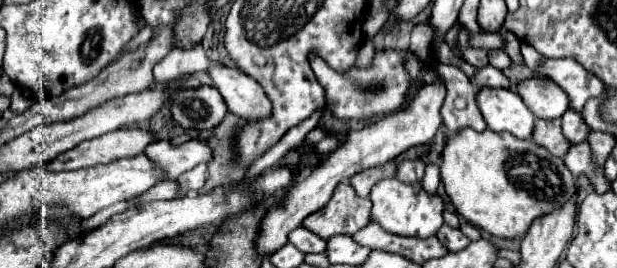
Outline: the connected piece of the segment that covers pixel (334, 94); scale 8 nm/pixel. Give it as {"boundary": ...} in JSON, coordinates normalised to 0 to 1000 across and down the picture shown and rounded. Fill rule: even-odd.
{"boundary":[[[611,190],[598,250],[566,250],[562,265],[540,265],[517,205],[504,213],[504,257],[511,265],[514,302],[527,332],[527,377],[530,407],[540,422],[540,437],[553,451],[569,451],[569,444],[595,444],[605,429],[630,429],[637,414],[647,414],[666,340],[666,280],[660,272],[656,250],[660,228],[660,190]]]}

